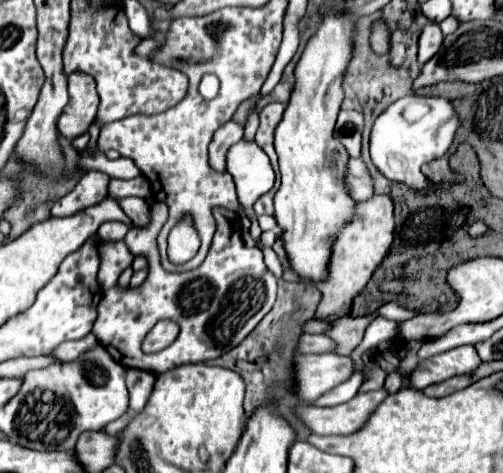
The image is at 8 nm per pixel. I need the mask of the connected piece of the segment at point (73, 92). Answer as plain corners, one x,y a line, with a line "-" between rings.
72,72
68,76
68,94
70,100
64,106
64,112
60,114
56,126
64,138
74,140
90,128
100,98
96,92
94,78
84,72

